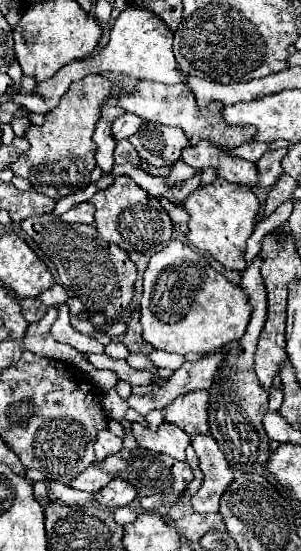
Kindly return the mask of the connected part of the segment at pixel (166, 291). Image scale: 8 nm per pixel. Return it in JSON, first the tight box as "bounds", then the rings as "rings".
{"bounds":[141,240,251,354],"rings":[[[171,240],[161,252],[157,252],[143,274],[143,298],[141,298],[141,324],[143,340],[157,350],[167,350],[175,354],[211,354],[221,350],[225,344],[239,340],[245,334],[245,326],[251,318],[251,306],[243,294],[241,286],[231,284],[221,272],[213,270],[205,256],[193,250],[181,240]]]}

